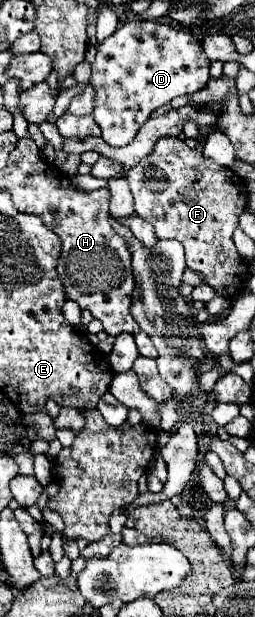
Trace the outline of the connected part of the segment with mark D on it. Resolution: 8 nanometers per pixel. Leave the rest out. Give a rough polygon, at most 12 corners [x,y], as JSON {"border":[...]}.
{"border":[[128,21],[96,49],[92,115],[128,145],[152,111],[200,91],[200,39]]}

